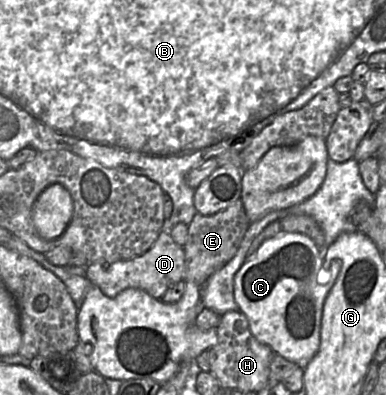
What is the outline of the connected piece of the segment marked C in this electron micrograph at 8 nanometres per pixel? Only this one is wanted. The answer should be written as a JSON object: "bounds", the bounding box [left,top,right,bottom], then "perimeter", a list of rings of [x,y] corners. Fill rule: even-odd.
{"bounds":[234,233,334,368],"perimeter":[[[285,233],[265,240],[255,254],[248,257],[234,278],[234,298],[239,311],[246,316],[253,336],[275,354],[302,368],[319,349],[323,306],[334,280],[322,269],[323,265],[324,257],[313,239],[300,233]]]}

